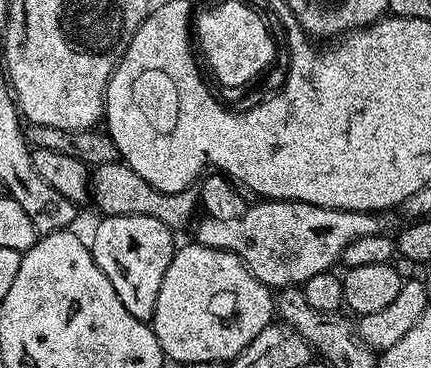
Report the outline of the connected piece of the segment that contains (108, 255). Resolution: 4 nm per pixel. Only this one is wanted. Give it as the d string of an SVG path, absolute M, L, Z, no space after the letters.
M108 215L100 220L91 239L89 235L89 246L97 265L105 277L109 277L109 285L117 289L121 305L125 305L133 317L154 320L157 293L161 289L165 269L169 269L169 261L177 250L177 242L171 236L174 235L172 228L157 221L157 217L140 215Z

